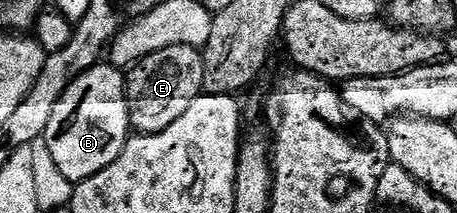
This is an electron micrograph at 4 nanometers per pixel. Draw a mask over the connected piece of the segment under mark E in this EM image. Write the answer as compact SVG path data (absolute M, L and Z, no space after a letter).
M189 45L168 46L163 50L157 50L156 53L149 54L135 64L126 73L125 79L132 129L139 134L160 132L173 126L173 122L177 122L177 118L181 118L181 114L185 114L185 110L189 110L192 100L197 99L203 92L203 53L200 49L191 48Z

